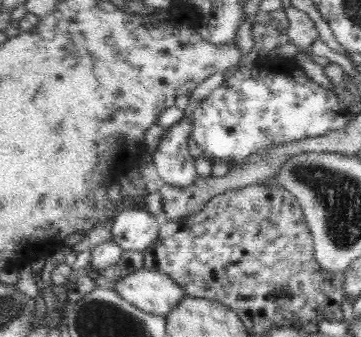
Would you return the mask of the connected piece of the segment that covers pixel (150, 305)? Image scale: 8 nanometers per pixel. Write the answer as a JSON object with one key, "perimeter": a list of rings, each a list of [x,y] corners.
{"perimeter":[[[145,268],[109,285],[138,309],[163,317],[186,297],[181,286],[169,275]]]}

